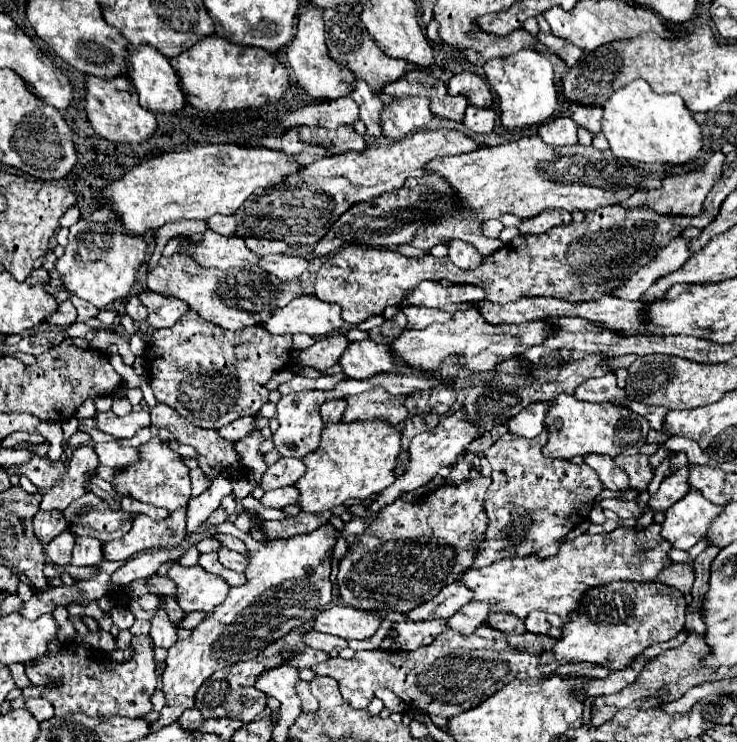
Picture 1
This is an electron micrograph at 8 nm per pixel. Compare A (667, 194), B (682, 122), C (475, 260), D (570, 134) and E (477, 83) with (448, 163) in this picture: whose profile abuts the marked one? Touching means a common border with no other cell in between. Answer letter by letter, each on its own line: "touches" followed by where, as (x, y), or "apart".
A: touches (646, 188)
B: touches (638, 161)
C: touches (470, 244)
D: touches (553, 144)
E: apart

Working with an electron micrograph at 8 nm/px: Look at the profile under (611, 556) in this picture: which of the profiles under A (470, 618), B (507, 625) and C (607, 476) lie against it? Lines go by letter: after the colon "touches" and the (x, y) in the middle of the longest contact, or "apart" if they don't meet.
A: touches (482, 600)
B: touches (508, 614)
C: apart

